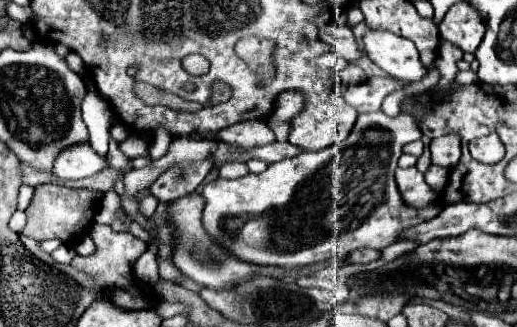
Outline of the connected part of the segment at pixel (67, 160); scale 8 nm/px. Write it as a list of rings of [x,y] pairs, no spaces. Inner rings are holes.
[[[80,142],[68,146],[66,150],[62,150],[62,154],[58,154],[52,172],[64,180],[80,180],[100,172],[106,166],[108,166],[106,158],[98,156],[88,142]]]

